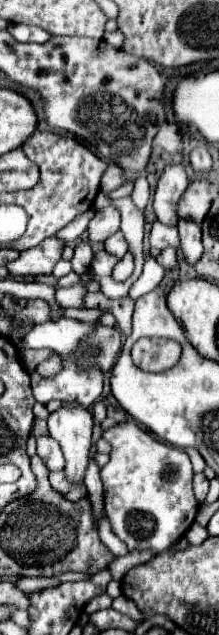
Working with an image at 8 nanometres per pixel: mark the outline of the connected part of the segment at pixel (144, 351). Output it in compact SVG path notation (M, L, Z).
M142 337L132 347L134 365L144 371L166 371L178 363L182 347L172 339Z

